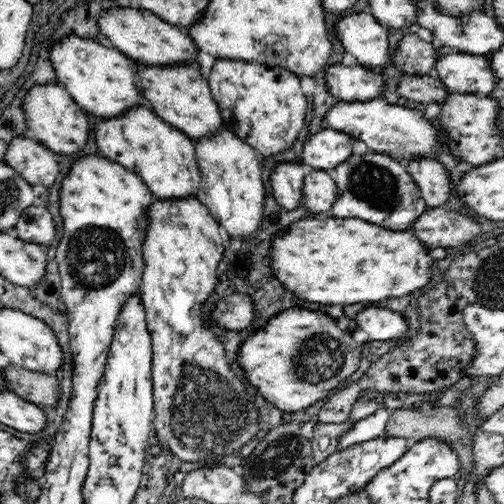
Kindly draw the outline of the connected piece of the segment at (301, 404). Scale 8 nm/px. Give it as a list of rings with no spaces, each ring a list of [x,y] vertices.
[[[286,310],[274,316],[260,332],[250,336],[240,349],[240,364],[246,372],[248,380],[252,382],[254,394],[261,399],[266,399],[274,407],[284,412],[298,412],[306,410],[320,400],[327,397],[328,393],[361,367],[362,345],[354,341],[352,332],[344,332],[338,328],[338,322],[322,312],[312,310]]]

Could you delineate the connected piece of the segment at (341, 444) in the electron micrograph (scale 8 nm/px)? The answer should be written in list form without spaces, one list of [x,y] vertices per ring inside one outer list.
[[[387,404],[384,408],[376,410],[372,415],[352,424],[339,437],[336,451],[341,451],[346,447],[382,436],[392,412],[392,405]]]

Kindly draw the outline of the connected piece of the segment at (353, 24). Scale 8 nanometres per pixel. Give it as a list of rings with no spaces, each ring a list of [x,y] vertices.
[[[351,13],[340,16],[335,28],[342,46],[362,67],[381,70],[393,60],[390,56],[393,38],[389,28],[382,26],[374,15]]]

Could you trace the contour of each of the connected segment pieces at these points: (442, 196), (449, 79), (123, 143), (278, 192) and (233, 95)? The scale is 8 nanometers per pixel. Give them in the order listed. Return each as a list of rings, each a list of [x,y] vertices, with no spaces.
[[[418,157],[407,164],[407,171],[421,190],[427,208],[444,207],[452,192],[452,180],[438,158]]]
[[[468,53],[442,55],[433,74],[452,93],[486,97],[494,90],[496,76],[485,56]]]
[[[146,104],[130,109],[121,117],[98,119],[94,136],[101,156],[136,173],[157,199],[196,197],[202,186],[195,141],[170,126]]]
[[[279,164],[270,176],[272,202],[279,205],[288,214],[292,210],[298,210],[302,204],[304,179],[302,164]]]
[[[220,59],[216,60],[207,80],[216,99],[224,126],[246,144],[258,151],[263,160],[292,148],[306,118],[306,95],[300,89],[300,78],[292,71],[280,67],[266,67],[260,63]]]

